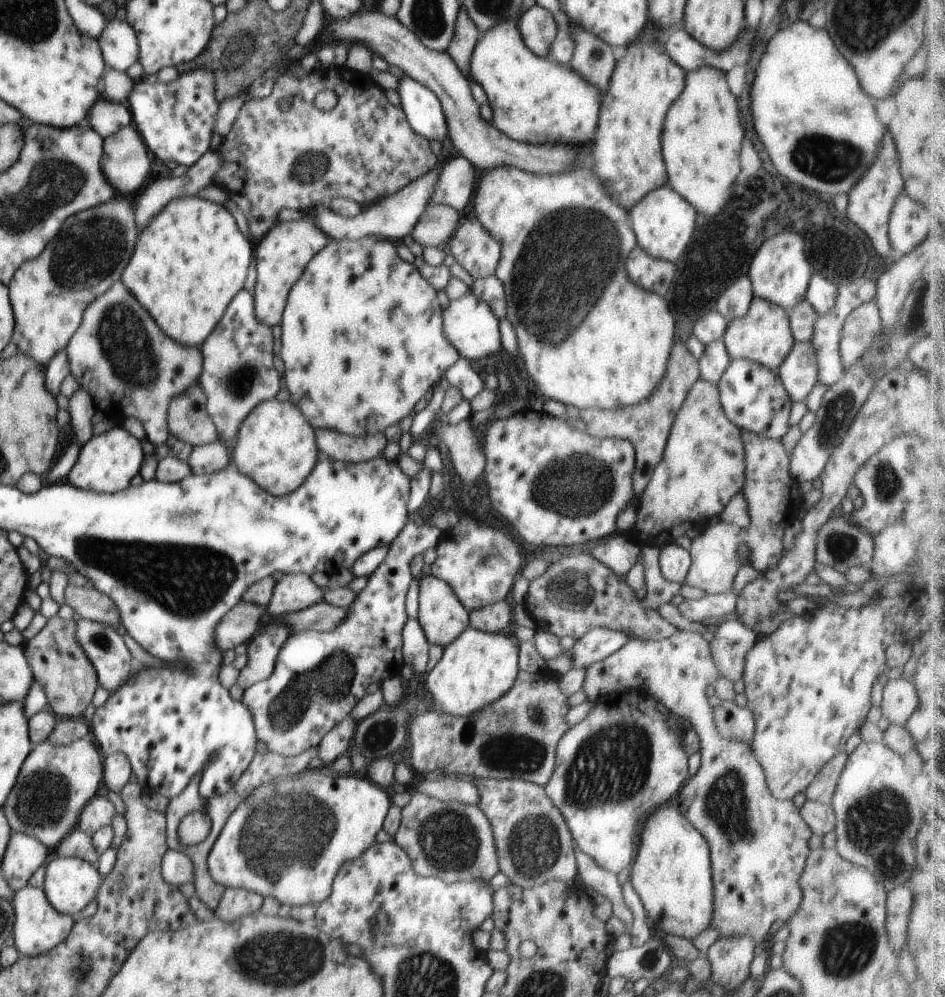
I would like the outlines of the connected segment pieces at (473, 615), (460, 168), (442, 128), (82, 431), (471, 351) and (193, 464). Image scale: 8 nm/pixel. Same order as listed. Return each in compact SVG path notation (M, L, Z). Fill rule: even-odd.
M510 601L488 604L480 610L469 612L470 627L488 633L506 632L512 622L512 605Z
M455 156L443 164L430 204L452 206L462 212L470 202L476 184L476 168L466 158Z
M407 75L399 80L397 92L400 94L400 100L402 101L400 108L406 114L407 122L412 131L428 141L435 140L442 143L448 136L448 124L439 99L426 86Z
M81 387L69 398L68 413L71 417L72 432L80 448L93 438L92 418L98 410L93 402L93 397Z
M467 292L464 296L450 300L442 312L444 324L444 336L452 342L459 356L466 356L468 360L480 360L496 354L502 347L500 334L500 322L494 316L494 310L484 300L476 298L474 294Z
M221 440L203 446L194 446L187 464L193 474L213 474L229 466L228 450Z

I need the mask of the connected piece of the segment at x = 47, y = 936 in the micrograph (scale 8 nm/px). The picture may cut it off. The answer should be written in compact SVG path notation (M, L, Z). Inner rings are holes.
M26 886L14 894L11 902L14 910L13 936L15 948L23 956L40 956L46 954L60 945L68 938L73 926L75 925L70 915L62 915L52 908L44 890L36 886Z

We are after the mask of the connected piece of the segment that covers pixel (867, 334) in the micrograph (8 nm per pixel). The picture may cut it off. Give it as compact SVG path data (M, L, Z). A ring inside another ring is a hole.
M875 300L856 306L846 320L840 339L842 364L848 369L865 355L874 338L880 333L882 323Z

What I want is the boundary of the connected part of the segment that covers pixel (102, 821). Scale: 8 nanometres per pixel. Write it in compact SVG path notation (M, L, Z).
M96 795L80 812L77 827L92 837L100 828L111 825L115 815L114 804L106 796Z

